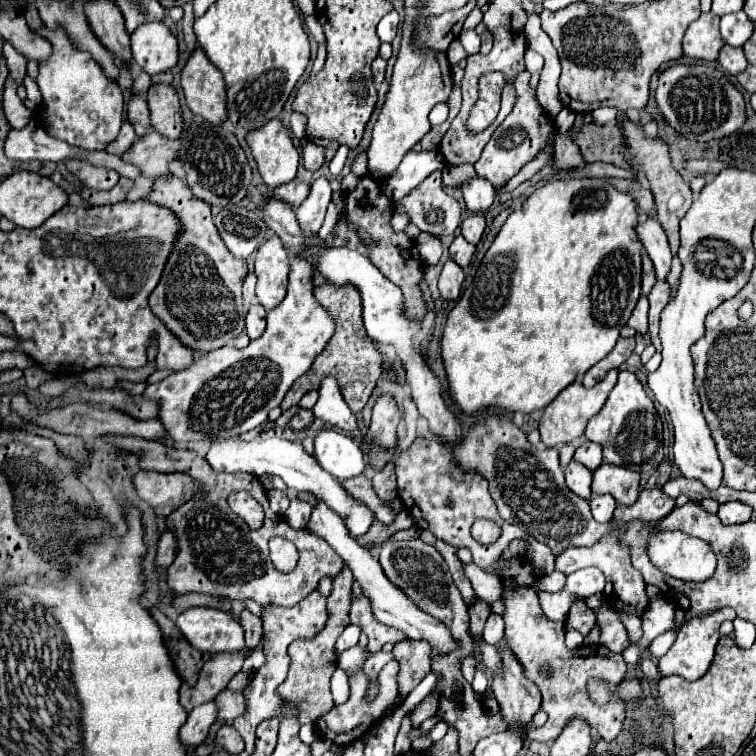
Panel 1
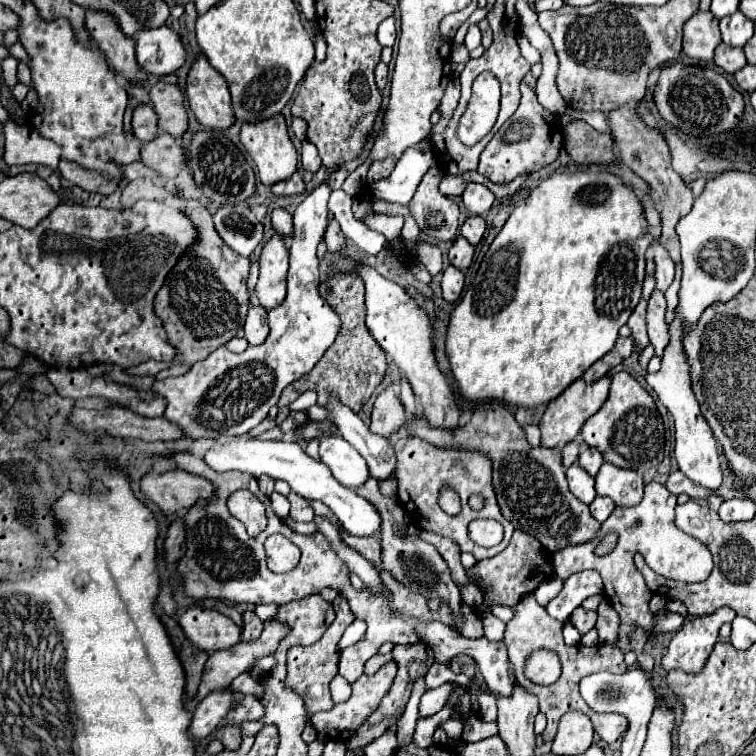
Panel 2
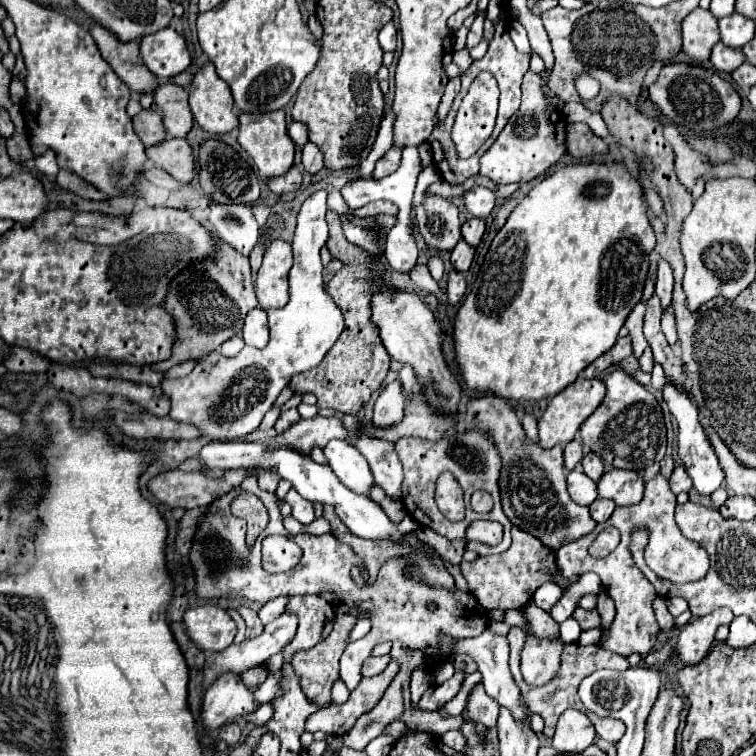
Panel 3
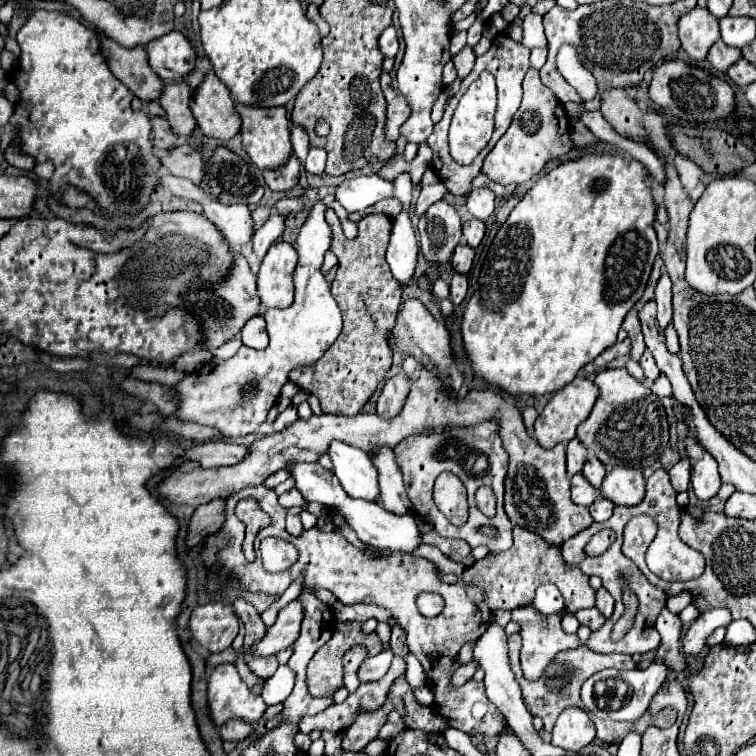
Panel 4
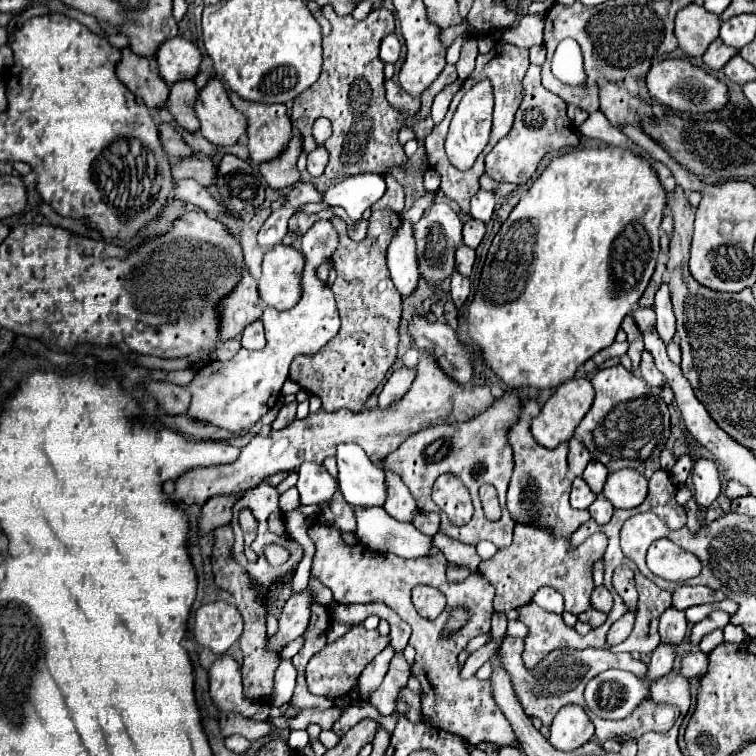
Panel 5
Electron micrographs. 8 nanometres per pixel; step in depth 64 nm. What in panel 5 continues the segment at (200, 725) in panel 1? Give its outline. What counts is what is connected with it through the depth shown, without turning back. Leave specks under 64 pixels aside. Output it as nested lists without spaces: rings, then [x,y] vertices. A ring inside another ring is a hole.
[[[230,652],[218,656],[208,670],[210,674],[210,698],[222,714],[242,714],[250,720],[266,720],[270,714],[268,704],[248,700],[244,694],[240,666]]]

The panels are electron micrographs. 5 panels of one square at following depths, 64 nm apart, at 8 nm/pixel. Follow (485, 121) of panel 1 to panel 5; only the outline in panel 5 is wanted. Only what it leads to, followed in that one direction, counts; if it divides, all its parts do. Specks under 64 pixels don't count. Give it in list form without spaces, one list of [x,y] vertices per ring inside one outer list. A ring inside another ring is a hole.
[[[488,80],[476,83],[460,100],[446,136],[446,154],[456,168],[468,170],[478,158],[480,150],[484,150],[484,146],[488,144],[490,130],[492,130],[492,108],[494,108],[494,92]]]

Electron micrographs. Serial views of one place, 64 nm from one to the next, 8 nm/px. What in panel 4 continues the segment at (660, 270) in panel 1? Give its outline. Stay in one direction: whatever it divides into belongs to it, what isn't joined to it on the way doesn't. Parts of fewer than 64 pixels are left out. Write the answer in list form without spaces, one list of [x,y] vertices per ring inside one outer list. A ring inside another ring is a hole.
[[[662,270],[662,276],[656,286],[656,304],[658,304],[658,324],[660,328],[666,328],[672,320],[672,280],[666,270]]]

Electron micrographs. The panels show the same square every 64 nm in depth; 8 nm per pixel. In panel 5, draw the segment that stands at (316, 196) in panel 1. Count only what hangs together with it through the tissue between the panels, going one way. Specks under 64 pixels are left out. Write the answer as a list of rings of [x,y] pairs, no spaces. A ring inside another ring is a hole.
[[[316,220],[302,234],[300,252],[304,254],[304,270],[300,280],[302,296],[298,304],[282,312],[274,308],[264,310],[264,330],[268,340],[264,350],[254,352],[242,348],[232,360],[212,360],[200,368],[200,372],[188,384],[188,390],[192,392],[192,400],[186,410],[188,418],[214,424],[234,434],[254,426],[276,404],[280,388],[288,380],[288,368],[292,360],[306,352],[310,352],[310,356],[318,354],[336,336],[340,330],[340,316],[334,304],[334,294],[330,290],[330,284],[322,282],[316,276],[316,268],[331,258],[336,244],[338,236],[328,220]]]

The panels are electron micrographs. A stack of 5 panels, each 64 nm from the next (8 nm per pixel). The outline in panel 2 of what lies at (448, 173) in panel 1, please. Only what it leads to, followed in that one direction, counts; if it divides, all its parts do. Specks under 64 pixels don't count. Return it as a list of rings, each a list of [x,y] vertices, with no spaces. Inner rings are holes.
[[[468,170],[468,172],[462,172],[462,174],[446,174],[440,182],[440,190],[446,192],[446,196],[460,196],[468,182],[478,182],[476,180],[478,176],[480,174],[476,170]]]

